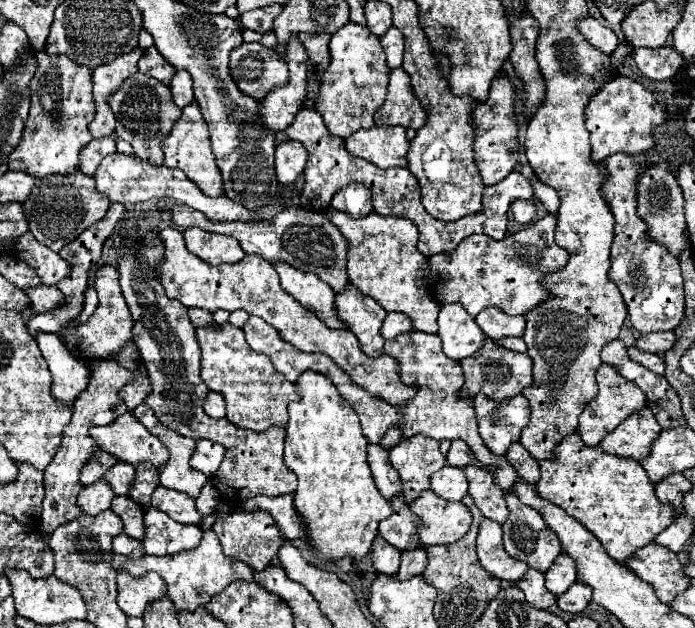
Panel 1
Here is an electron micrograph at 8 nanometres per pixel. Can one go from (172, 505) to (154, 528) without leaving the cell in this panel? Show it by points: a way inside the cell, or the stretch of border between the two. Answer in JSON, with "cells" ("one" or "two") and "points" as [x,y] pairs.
{"cells":"two","points":[[150,506],[166,513],[171,519],[179,523],[199,526]]}

